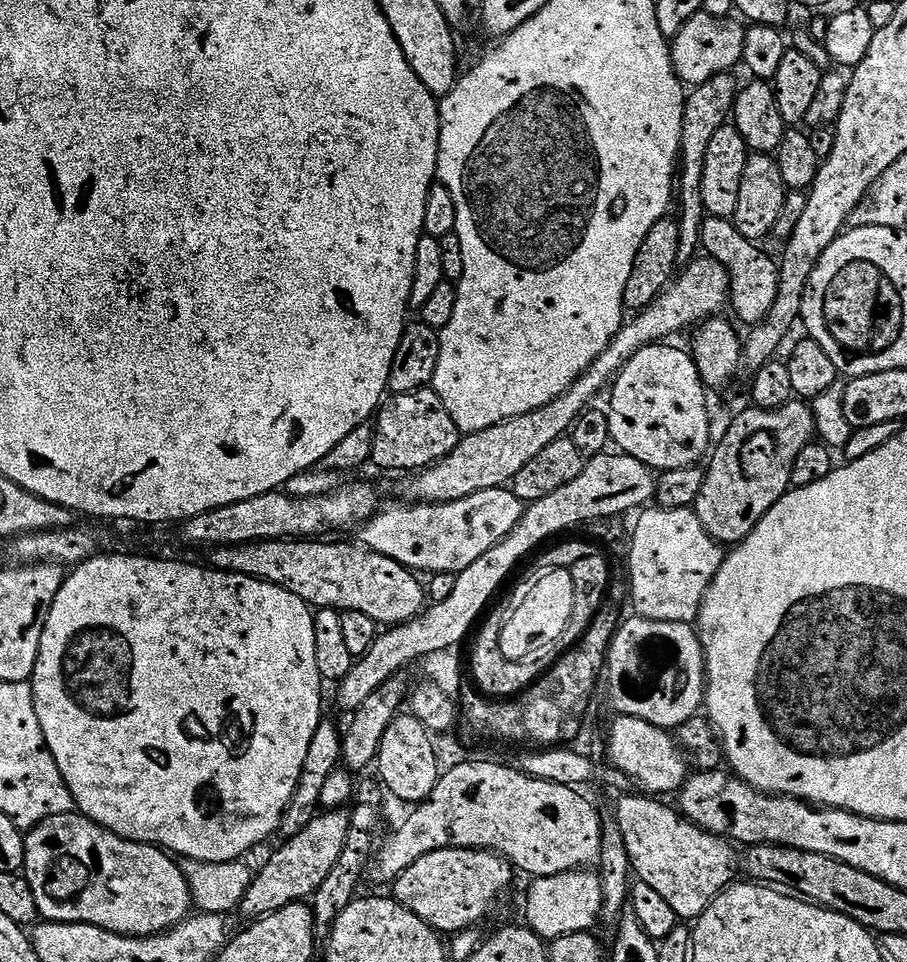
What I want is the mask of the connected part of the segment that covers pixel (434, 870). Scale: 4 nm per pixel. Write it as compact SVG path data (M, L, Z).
M448 850L443 856L440 861L431 855L421 857L393 881L392 896L437 933L452 934L452 924L476 916L476 908L492 892L503 893L507 889L514 868L508 860L487 850Z

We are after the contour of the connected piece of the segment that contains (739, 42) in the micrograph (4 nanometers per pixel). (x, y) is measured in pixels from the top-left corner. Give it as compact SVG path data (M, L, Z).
M699 11L685 24L679 25L680 32L671 41L672 65L676 75L688 86L704 84L712 76L727 73L735 64L739 65L743 56L745 29L740 29L732 18L711 16L706 11Z

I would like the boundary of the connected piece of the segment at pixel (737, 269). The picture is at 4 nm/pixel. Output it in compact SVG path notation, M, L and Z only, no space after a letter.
M728 218L705 219L698 236L704 239L703 251L720 262L729 274L731 310L733 308L736 311L736 316L742 323L748 326L759 325L756 316L765 312L764 308L770 312L772 303L779 294L780 276L777 261L769 253L763 252L759 243L746 239Z

